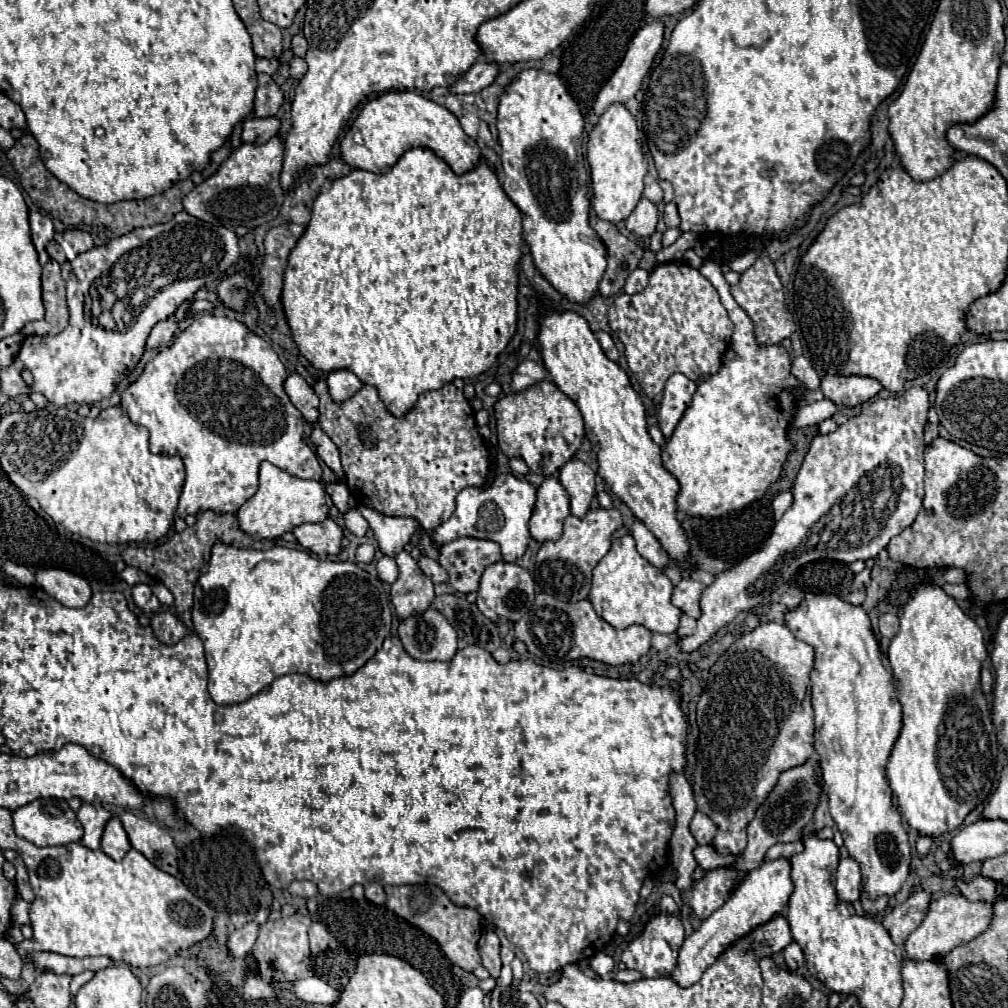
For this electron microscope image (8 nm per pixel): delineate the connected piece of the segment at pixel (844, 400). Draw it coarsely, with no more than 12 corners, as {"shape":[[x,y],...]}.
{"shape":[[825,374],[821,392],[843,406],[867,402],[883,386],[875,378]]}

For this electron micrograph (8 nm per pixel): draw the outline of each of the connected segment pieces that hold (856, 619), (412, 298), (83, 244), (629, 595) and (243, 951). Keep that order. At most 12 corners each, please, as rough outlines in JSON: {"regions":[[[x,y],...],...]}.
{"regions":[[[805,596],[829,812],[879,912],[909,874],[885,772],[903,726],[861,606]],[[417,146],[321,192],[281,302],[403,416],[517,328],[519,208]],[[65,230],[65,240],[77,254],[93,248],[89,232]],[[633,536],[593,568],[589,600],[617,630],[673,634],[673,584]],[[247,922],[229,936],[229,952],[243,958],[259,936],[259,924]]]}

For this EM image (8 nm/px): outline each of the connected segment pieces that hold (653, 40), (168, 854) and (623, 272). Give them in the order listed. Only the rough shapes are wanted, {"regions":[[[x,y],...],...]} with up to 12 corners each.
{"regions":[[[663,24],[639,28],[593,112],[637,94],[663,42]],[[129,810],[119,818],[135,850],[159,870],[179,872],[165,828]],[[591,212],[607,246],[599,294],[615,296],[639,266],[643,250],[615,224]]]}

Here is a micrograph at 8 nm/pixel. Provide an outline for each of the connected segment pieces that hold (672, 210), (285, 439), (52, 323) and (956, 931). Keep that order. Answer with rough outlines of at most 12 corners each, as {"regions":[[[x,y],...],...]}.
{"regions":[[[675,202],[665,204],[663,220],[669,228],[679,226]],[[195,316],[121,394],[179,518],[321,480],[269,342]],[[59,264],[43,266],[45,318],[23,336],[55,336],[69,320]],[[947,894],[907,938],[913,960],[943,958],[987,930],[993,904]]]}

